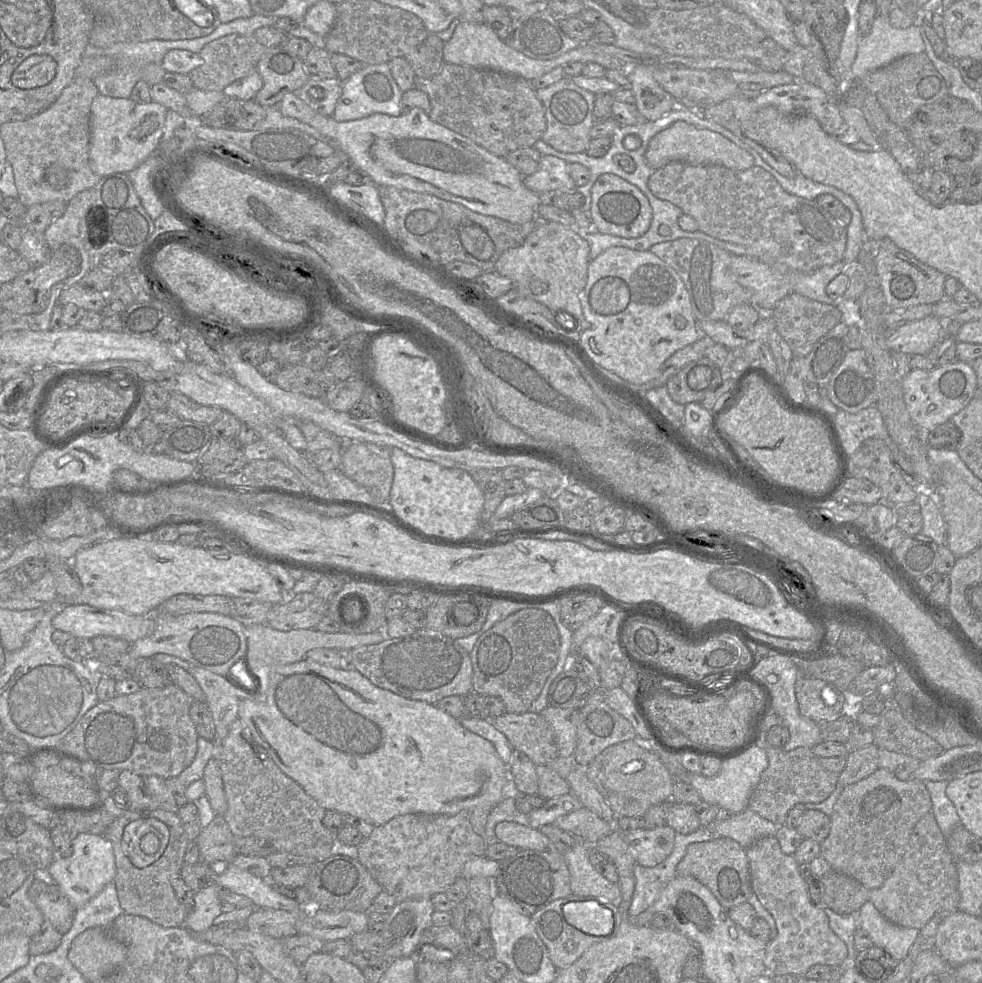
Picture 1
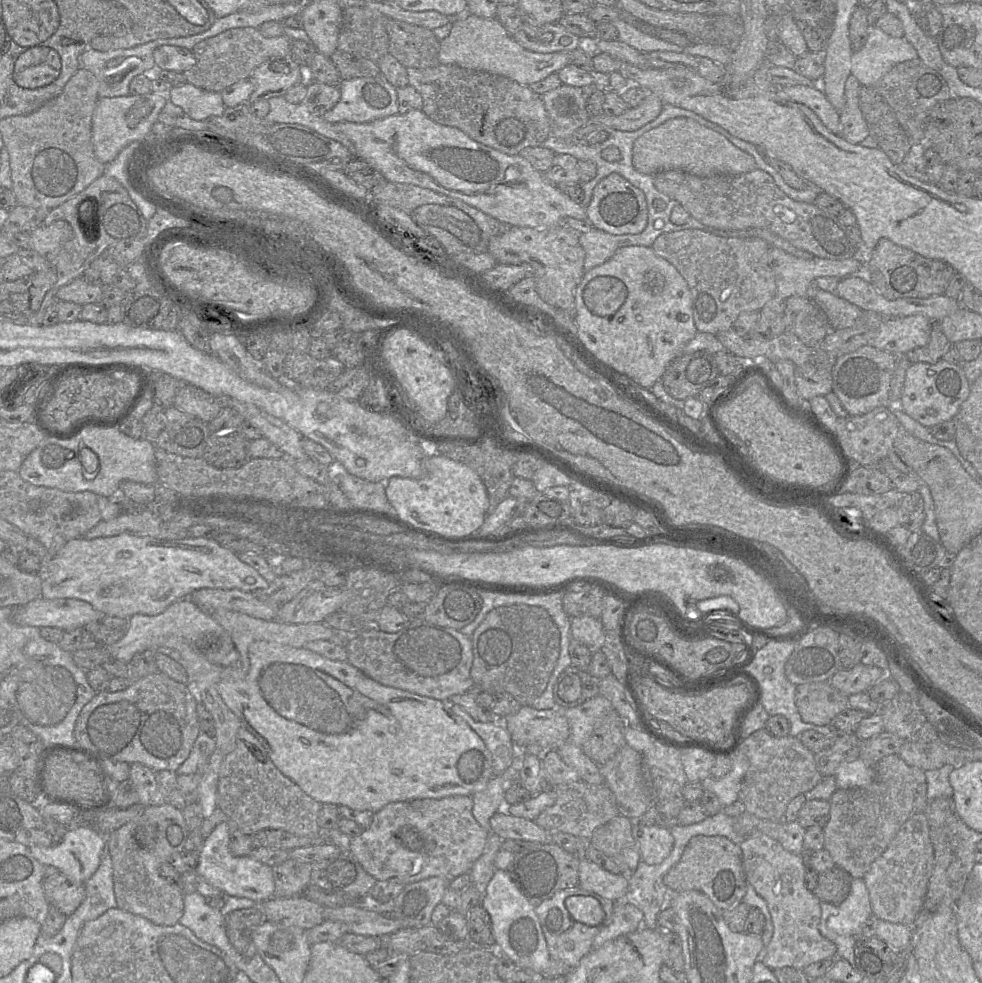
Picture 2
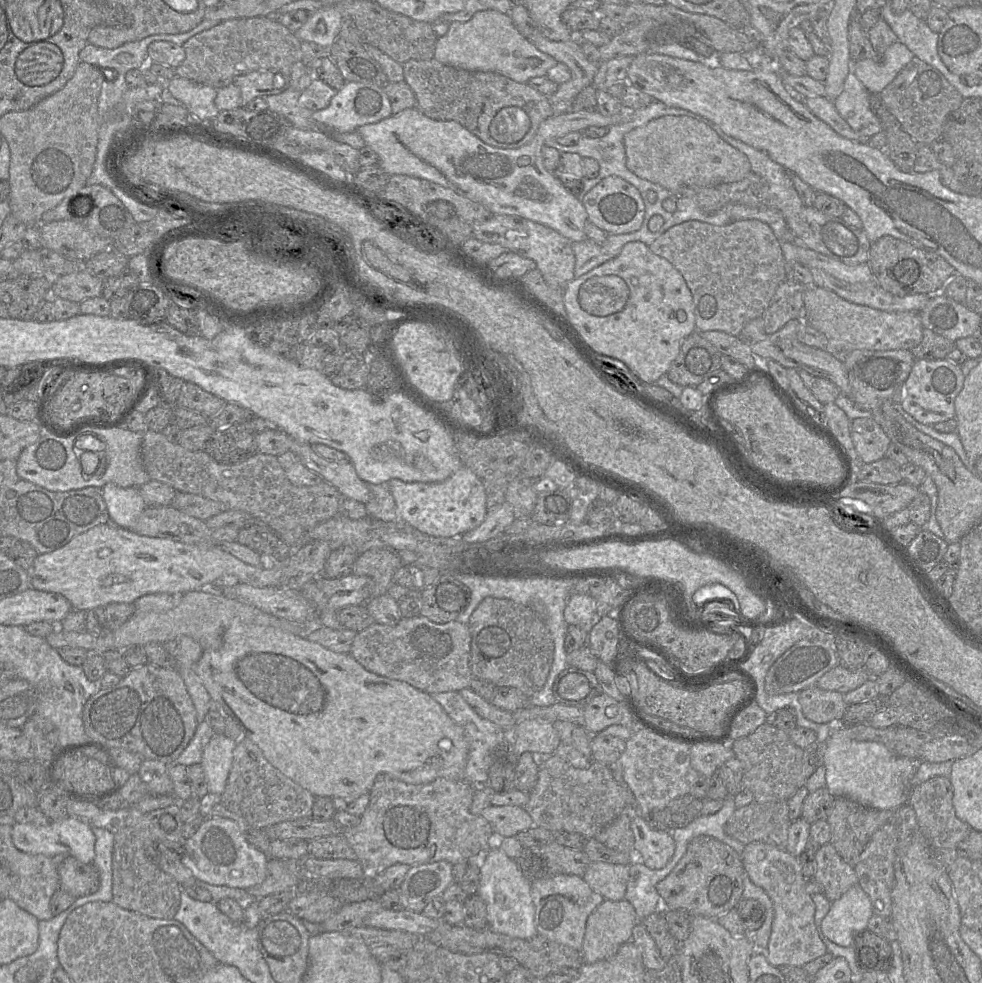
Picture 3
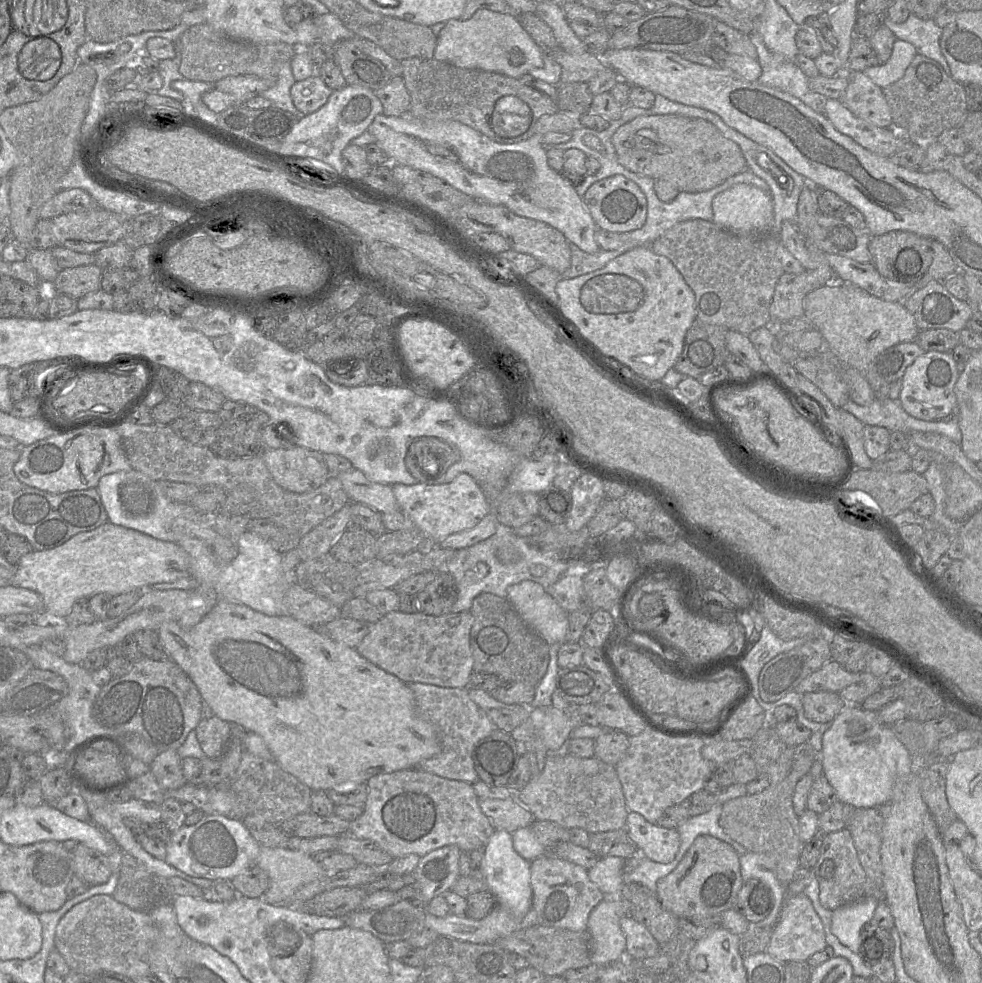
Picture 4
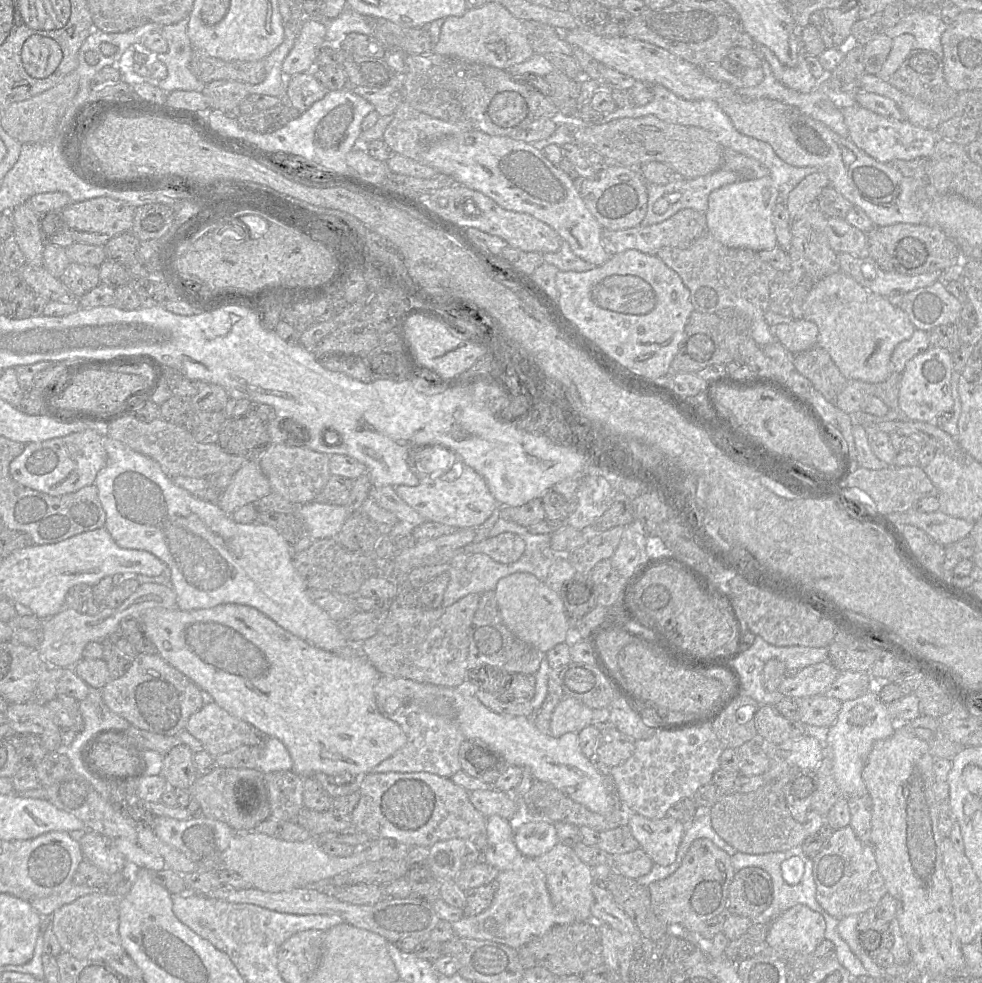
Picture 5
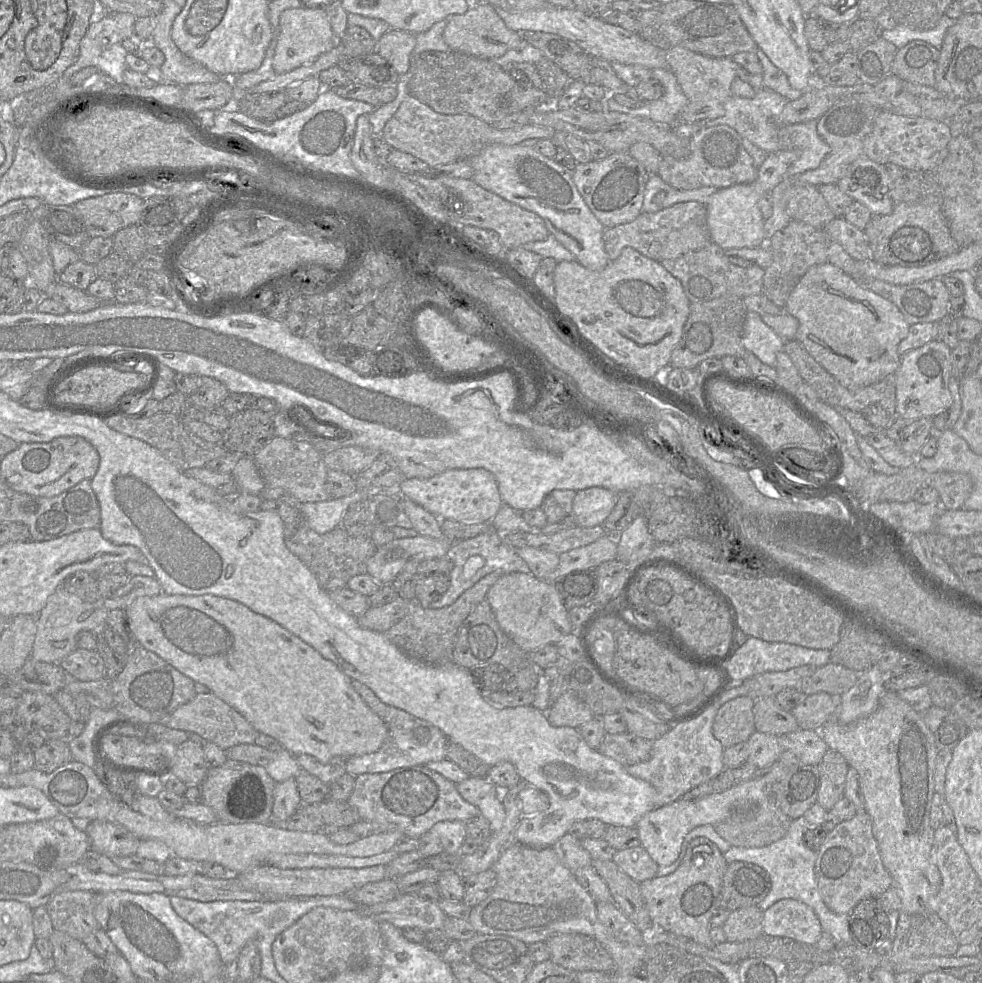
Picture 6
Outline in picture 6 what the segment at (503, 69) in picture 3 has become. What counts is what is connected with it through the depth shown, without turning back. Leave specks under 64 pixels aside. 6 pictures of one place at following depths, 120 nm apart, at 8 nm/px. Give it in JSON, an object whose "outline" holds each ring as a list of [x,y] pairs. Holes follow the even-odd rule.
{"outline":[[[472,4],[464,14],[450,15],[443,31],[443,39],[454,51],[478,58],[493,59],[511,49],[522,46],[522,33],[509,29],[495,8],[489,4]]]}

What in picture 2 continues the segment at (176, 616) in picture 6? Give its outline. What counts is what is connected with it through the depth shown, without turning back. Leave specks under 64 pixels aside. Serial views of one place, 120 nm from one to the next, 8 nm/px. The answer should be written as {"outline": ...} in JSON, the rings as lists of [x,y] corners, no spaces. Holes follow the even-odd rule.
{"outline":[[[261,640],[249,646],[248,657],[249,670],[246,677],[244,679],[223,678],[218,683],[218,692],[228,708],[239,718],[242,726],[264,746],[277,769],[321,804],[345,805],[354,810],[370,810],[375,813],[390,802],[424,798],[440,799],[454,795],[471,796],[483,790],[492,777],[501,775],[493,774],[492,755],[481,737],[463,719],[452,712],[446,701],[382,685],[348,661],[330,660],[305,647],[294,648]]]}

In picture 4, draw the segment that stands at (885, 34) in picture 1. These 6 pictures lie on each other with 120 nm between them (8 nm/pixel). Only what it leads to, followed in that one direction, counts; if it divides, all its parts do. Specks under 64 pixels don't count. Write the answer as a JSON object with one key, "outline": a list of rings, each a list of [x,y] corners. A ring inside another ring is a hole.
{"outline":[[[896,39],[888,61],[879,66],[868,67],[863,73],[877,86],[885,88],[903,77],[917,54],[915,47],[911,43]]]}

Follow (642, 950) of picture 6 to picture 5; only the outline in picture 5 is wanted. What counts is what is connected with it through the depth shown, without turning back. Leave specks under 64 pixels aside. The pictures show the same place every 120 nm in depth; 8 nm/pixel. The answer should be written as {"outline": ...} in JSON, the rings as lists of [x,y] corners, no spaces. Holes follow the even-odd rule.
{"outline":[[[519,856],[510,869],[498,871],[496,891],[488,908],[475,916],[463,916],[452,922],[456,937],[491,940],[518,949],[532,938],[541,936],[555,925],[575,922],[573,916],[560,914],[554,908],[546,877],[536,860]]]}

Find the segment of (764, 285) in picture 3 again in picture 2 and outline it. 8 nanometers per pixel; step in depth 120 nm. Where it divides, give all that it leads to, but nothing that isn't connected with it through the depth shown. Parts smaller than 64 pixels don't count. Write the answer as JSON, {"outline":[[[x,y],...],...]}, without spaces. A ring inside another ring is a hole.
{"outline":[[[685,229],[661,234],[652,249],[669,261],[686,280],[692,294],[692,309],[698,332],[714,335],[732,329],[742,312],[760,311],[776,295],[774,274],[767,264],[770,246],[760,238],[723,237],[712,230]]]}

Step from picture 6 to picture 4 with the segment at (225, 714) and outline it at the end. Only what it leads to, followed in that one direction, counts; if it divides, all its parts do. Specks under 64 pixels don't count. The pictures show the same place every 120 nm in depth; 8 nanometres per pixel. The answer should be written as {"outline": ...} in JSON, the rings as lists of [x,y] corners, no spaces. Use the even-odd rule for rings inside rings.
{"outline":[[[217,716],[201,719],[195,728],[200,747],[206,757],[221,757],[228,746],[231,737],[231,726]]]}

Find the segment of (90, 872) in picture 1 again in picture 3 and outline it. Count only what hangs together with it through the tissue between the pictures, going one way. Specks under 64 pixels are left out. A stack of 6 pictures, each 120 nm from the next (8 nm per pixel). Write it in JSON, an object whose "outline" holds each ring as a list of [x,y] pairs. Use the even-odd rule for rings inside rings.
{"outline":[[[67,817],[43,826],[15,822],[12,825],[11,835],[15,847],[28,854],[41,854],[53,858],[65,853],[84,864],[94,861],[96,836],[89,824],[77,818]]]}

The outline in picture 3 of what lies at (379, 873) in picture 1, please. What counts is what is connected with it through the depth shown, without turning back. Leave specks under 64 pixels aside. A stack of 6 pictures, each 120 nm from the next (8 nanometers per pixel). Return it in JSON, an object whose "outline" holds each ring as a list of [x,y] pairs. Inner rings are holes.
{"outline":[[[379,774],[369,792],[370,801],[360,822],[346,828],[343,835],[357,855],[357,860],[375,873],[394,864],[407,864],[410,867],[447,861],[454,865],[461,862],[474,862],[485,855],[494,842],[494,832],[489,822],[481,815],[471,813],[475,787],[463,781],[437,778],[426,784],[410,784],[397,778]]]}

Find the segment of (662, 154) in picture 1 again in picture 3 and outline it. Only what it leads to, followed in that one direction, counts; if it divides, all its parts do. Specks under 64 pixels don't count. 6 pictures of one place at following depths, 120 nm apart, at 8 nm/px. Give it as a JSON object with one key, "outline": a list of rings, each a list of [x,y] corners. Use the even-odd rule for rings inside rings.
{"outline":[[[665,115],[651,120],[644,126],[634,128],[633,130],[627,132],[624,136],[624,147],[626,153],[626,166],[631,172],[640,178],[663,186],[664,188],[670,190],[674,195],[676,195],[677,198],[687,197],[680,195],[681,192],[683,192],[683,190],[685,190],[687,187],[710,187],[723,183],[738,182],[752,172],[750,161],[744,153],[723,140],[718,135],[718,133],[707,124],[686,115]]]}

